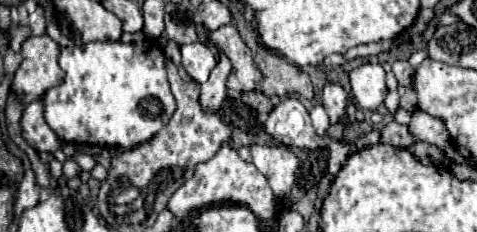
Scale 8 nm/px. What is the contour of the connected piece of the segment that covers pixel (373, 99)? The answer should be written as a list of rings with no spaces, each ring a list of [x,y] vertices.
[[[366,63],[360,65],[350,73],[350,85],[352,85],[352,95],[356,103],[364,111],[376,111],[388,93],[386,87],[386,73],[382,65]]]

